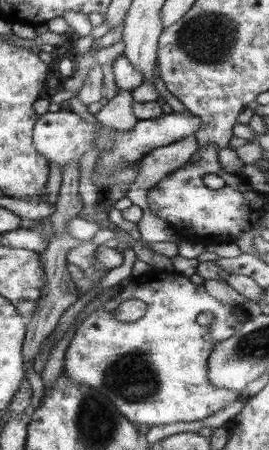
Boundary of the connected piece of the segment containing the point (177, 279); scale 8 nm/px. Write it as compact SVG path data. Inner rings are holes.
M152 268L147 273L132 278L130 284L123 287L118 295L102 303L76 329L70 340L64 357L63 372L72 382L85 384L100 391L132 424L164 426L173 422L194 422L204 420L218 410L230 406L241 398L240 392L216 388L207 377L207 360L214 343L236 336L247 321L248 315L243 305L224 305L206 293L204 285L192 283L189 277L175 271ZM140 299L147 304L146 312L136 322L118 322L113 317L113 310L125 300ZM209 310L216 315L210 328L196 323L196 317Z

